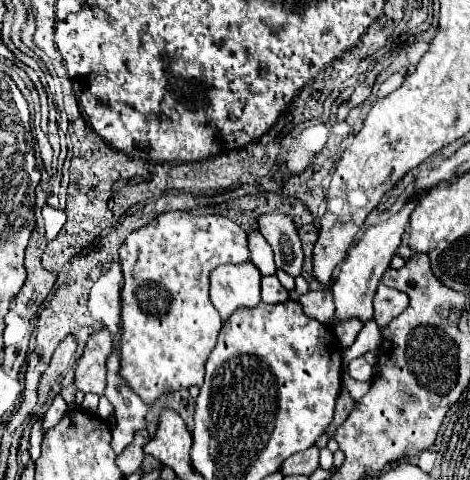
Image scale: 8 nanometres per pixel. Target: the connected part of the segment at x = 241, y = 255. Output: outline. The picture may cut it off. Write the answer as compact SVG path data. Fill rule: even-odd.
M169 211L157 215L145 227L133 231L121 245L121 269L125 285L121 291L121 375L135 389L147 405L159 395L191 385L201 387L205 375L205 361L217 343L221 329L219 311L209 301L209 271L223 263L249 261L247 233L223 215L193 215L189 211Z

